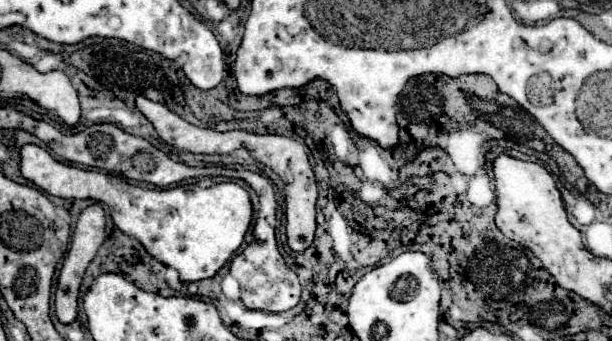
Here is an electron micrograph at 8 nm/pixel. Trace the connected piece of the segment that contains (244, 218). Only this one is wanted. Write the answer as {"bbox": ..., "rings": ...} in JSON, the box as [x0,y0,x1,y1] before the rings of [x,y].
{"bbox":[19,145,253,283],"rings":[[[37,145],[21,147],[19,169],[25,179],[33,181],[49,195],[63,199],[95,199],[105,203],[117,229],[139,239],[151,257],[177,269],[181,281],[187,283],[213,277],[239,249],[253,217],[249,193],[233,181],[217,183],[207,189],[197,185],[173,189],[141,189],[105,171],[79,169],[59,163]]]}

